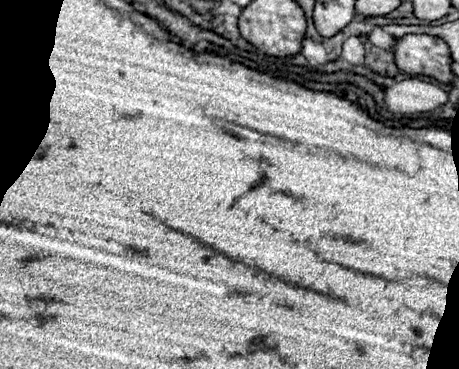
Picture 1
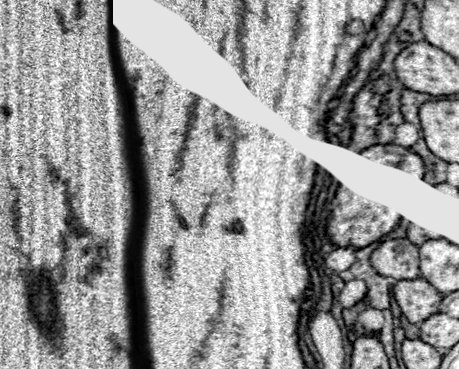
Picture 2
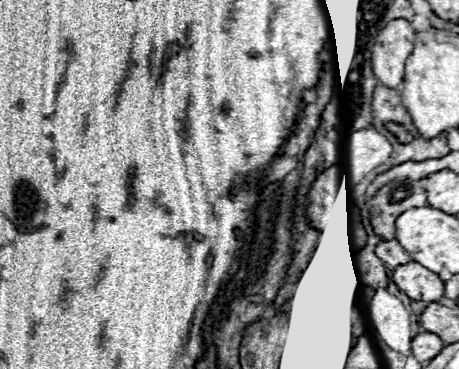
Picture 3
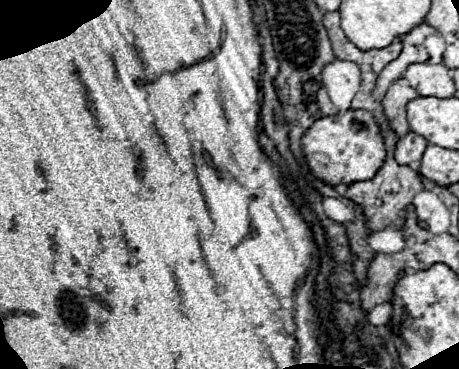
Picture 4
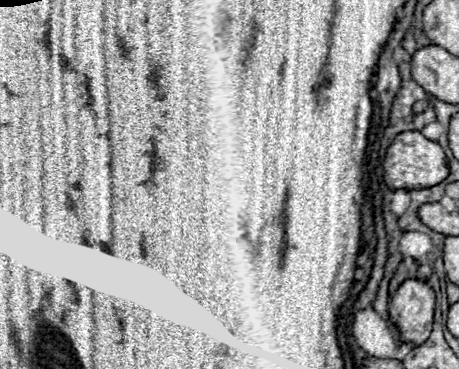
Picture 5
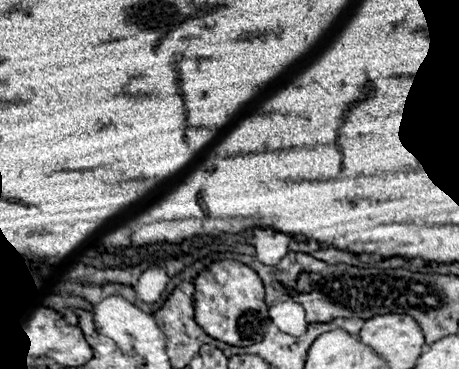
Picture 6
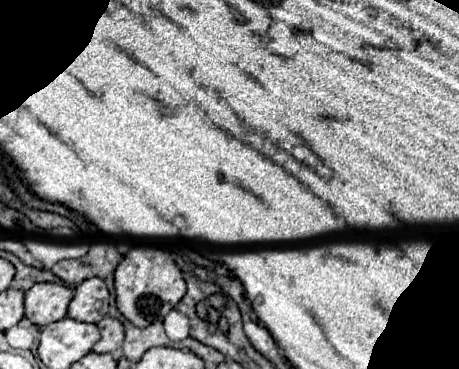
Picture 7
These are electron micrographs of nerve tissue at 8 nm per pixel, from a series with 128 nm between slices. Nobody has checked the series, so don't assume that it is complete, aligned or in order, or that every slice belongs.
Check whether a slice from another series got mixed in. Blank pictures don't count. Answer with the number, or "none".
none

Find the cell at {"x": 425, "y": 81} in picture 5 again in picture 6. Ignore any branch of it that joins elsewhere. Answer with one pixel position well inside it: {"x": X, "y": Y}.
{"x": 396, "y": 340}

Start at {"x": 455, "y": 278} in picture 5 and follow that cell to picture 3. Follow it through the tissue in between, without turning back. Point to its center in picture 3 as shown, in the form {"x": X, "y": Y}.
{"x": 418, "y": 283}

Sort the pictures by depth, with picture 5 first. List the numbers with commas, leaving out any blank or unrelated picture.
5, 1, 2, 7, 6, 4, 3

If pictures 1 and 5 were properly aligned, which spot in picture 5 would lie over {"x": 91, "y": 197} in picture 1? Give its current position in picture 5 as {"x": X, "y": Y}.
{"x": 195, "y": 48}

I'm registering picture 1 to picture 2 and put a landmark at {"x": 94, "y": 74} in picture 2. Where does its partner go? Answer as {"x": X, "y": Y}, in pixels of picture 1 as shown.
{"x": 73, "y": 297}

